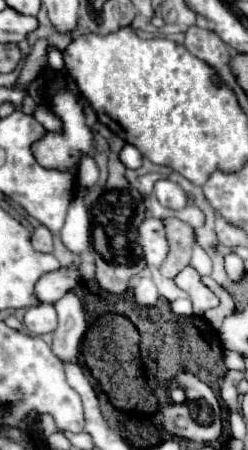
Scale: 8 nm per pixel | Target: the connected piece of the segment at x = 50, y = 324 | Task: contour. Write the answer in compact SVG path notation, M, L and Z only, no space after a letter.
M37 305L25 311L25 321L23 321L25 329L31 335L43 335L43 333L51 333L57 329L57 313L53 305Z

